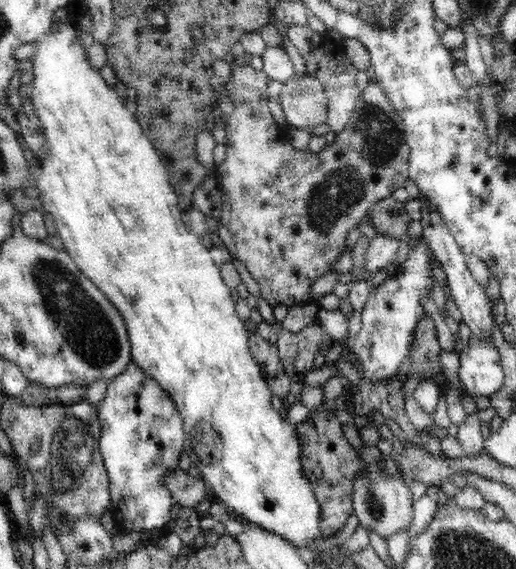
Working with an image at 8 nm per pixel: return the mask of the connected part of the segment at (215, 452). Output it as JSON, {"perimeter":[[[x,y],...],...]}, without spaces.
{"perimeter":[[[67,23],[61,31],[53,31],[47,37],[37,37],[37,55],[33,57],[33,87],[31,87],[31,102],[35,106],[35,114],[39,115],[41,123],[45,125],[47,133],[47,159],[43,163],[43,171],[39,178],[39,201],[45,207],[45,213],[51,213],[51,217],[56,224],[56,233],[62,239],[67,253],[74,260],[77,268],[91,279],[91,282],[115,305],[115,308],[122,315],[129,335],[130,354],[132,361],[137,364],[148,376],[151,376],[163,390],[171,397],[177,410],[184,419],[184,451],[189,454],[192,465],[199,468],[200,476],[207,481],[213,489],[214,498],[221,500],[227,511],[235,513],[248,521],[258,525],[261,529],[283,538],[293,546],[308,549],[310,544],[322,539],[321,526],[321,506],[317,504],[317,496],[311,488],[309,478],[303,472],[301,464],[301,442],[297,436],[297,426],[291,424],[283,410],[277,412],[272,405],[272,392],[269,388],[269,379],[265,376],[262,365],[259,365],[251,350],[249,350],[250,332],[245,329],[244,322],[238,317],[235,311],[235,301],[233,301],[230,288],[220,273],[219,265],[215,264],[209,248],[203,244],[201,238],[189,231],[182,220],[182,213],[177,203],[177,194],[170,184],[169,174],[166,171],[163,160],[158,151],[148,137],[143,133],[141,124],[137,121],[136,115],[125,106],[125,100],[119,97],[115,87],[109,87],[101,73],[97,69],[91,69],[87,63],[85,47],[81,47],[75,41],[77,27],[75,23]]]}

